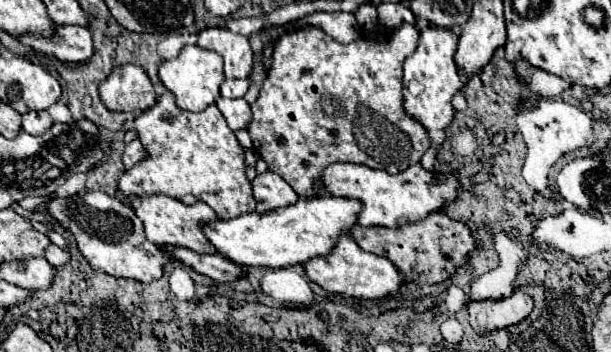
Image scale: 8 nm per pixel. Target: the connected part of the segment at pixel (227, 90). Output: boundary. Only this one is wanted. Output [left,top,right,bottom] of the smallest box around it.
[220,80,250,98]

